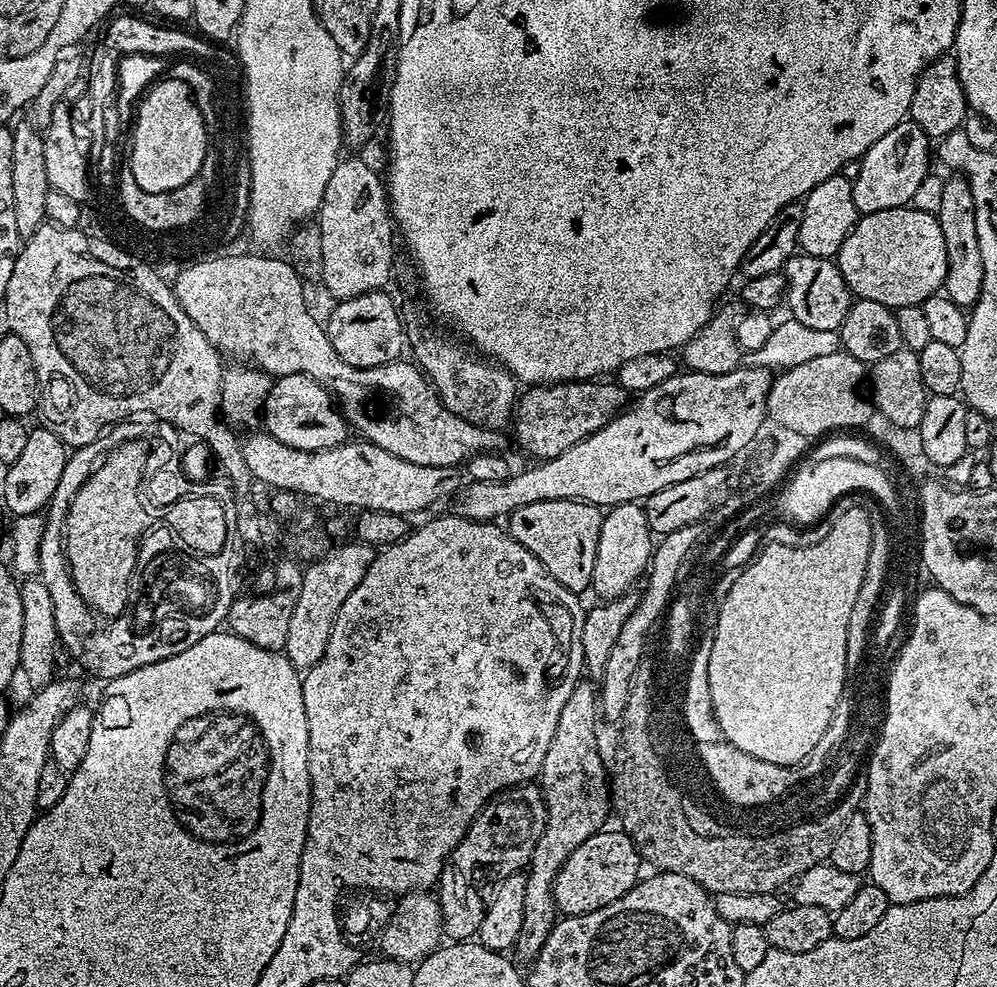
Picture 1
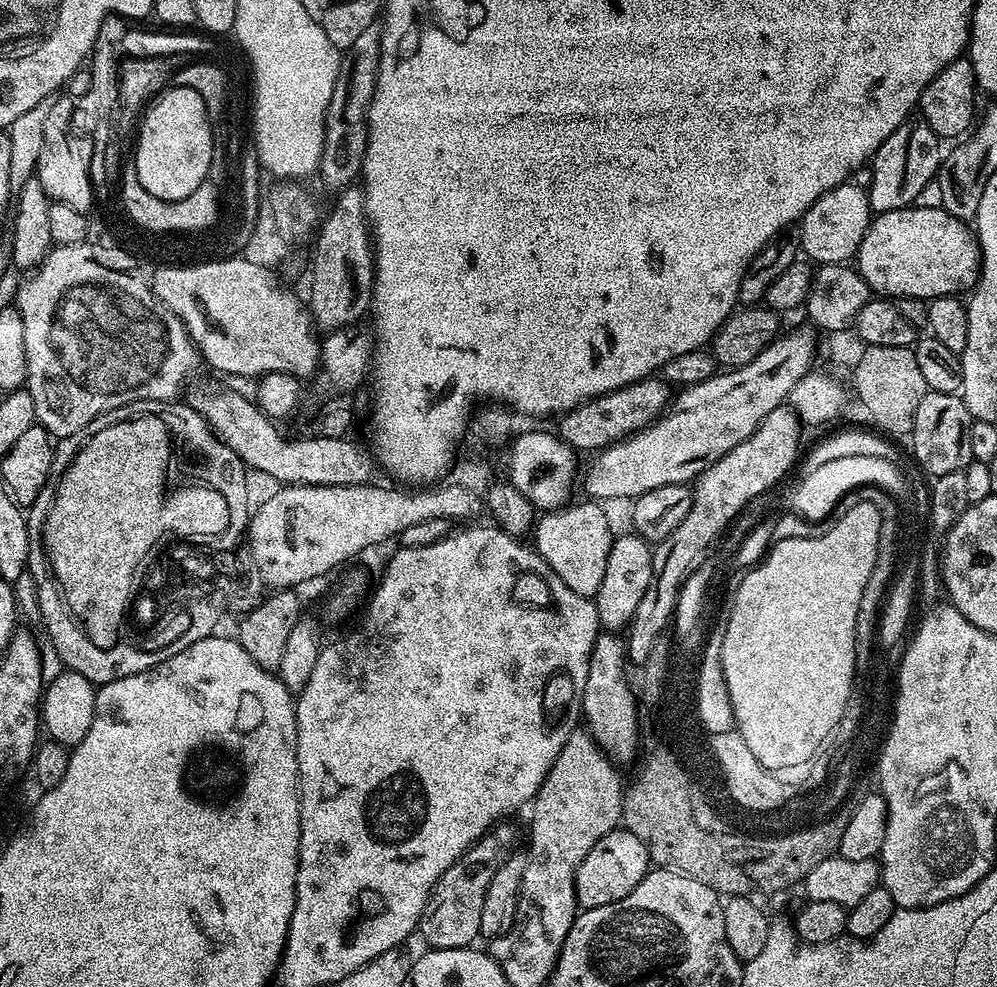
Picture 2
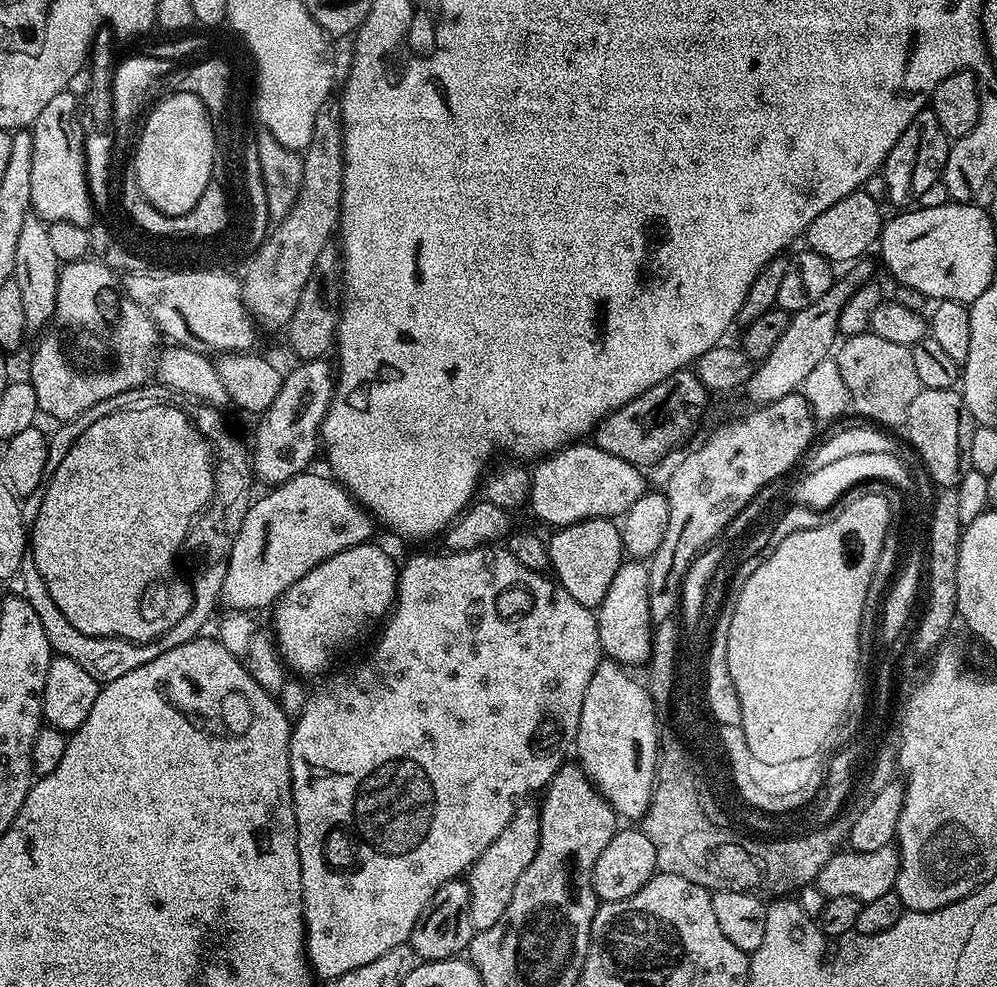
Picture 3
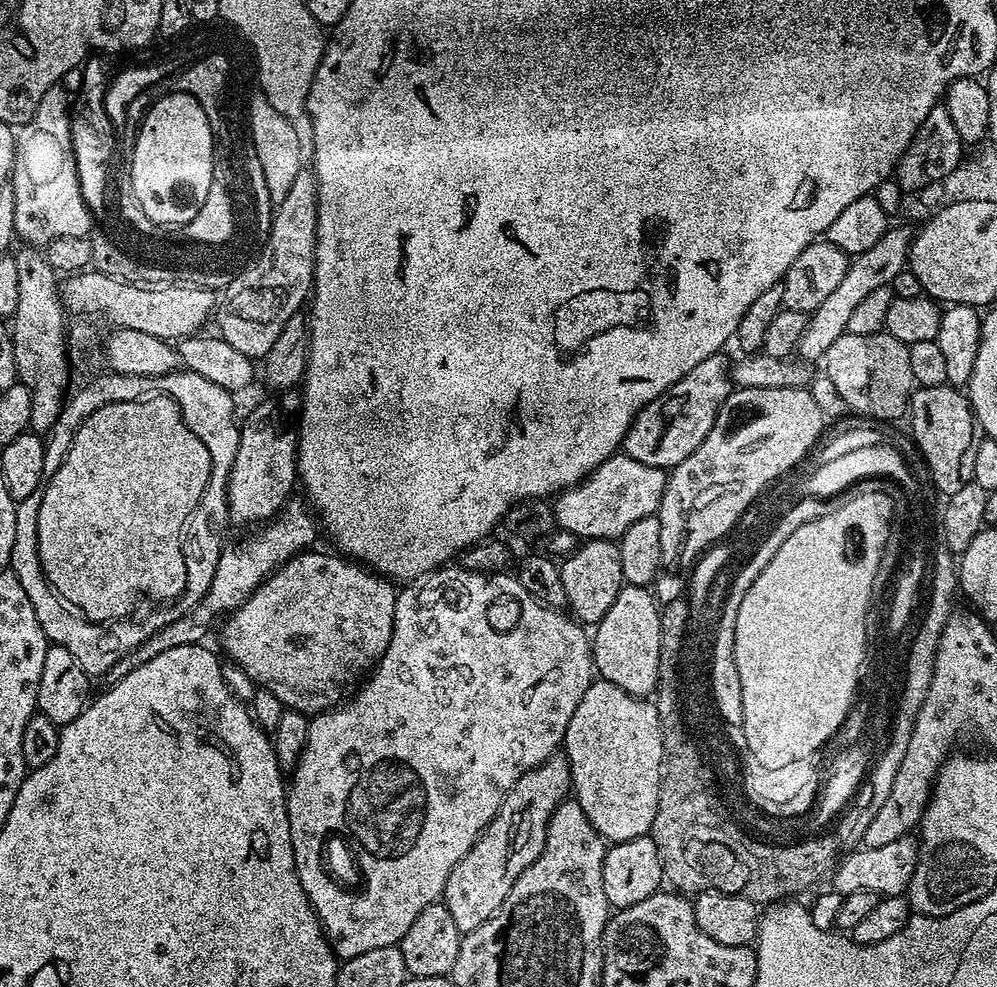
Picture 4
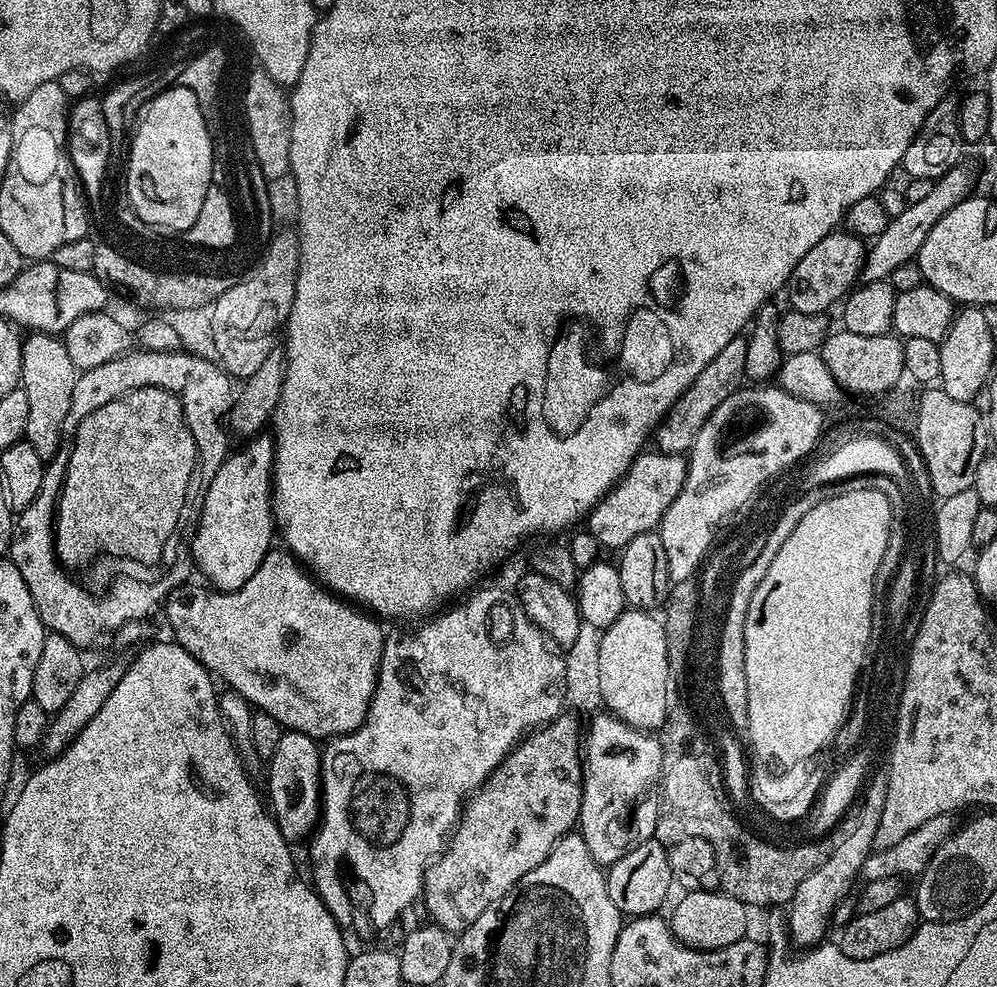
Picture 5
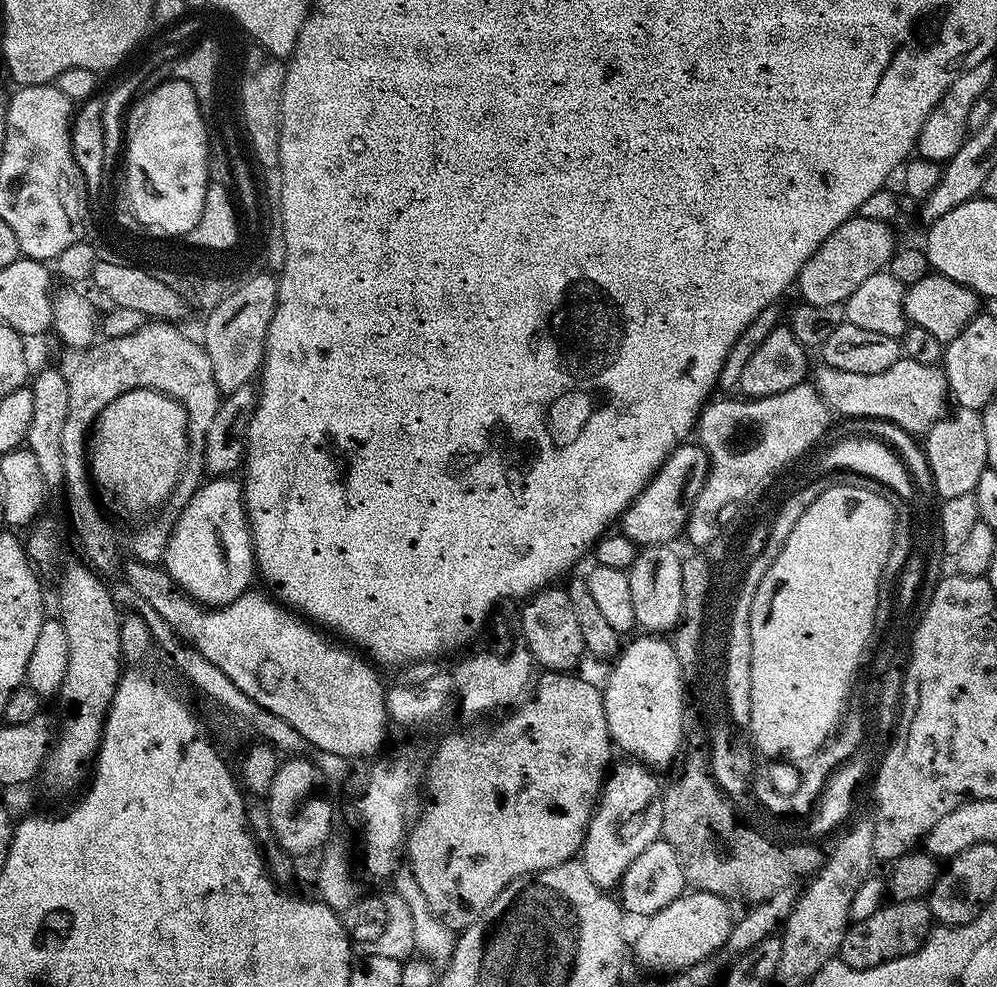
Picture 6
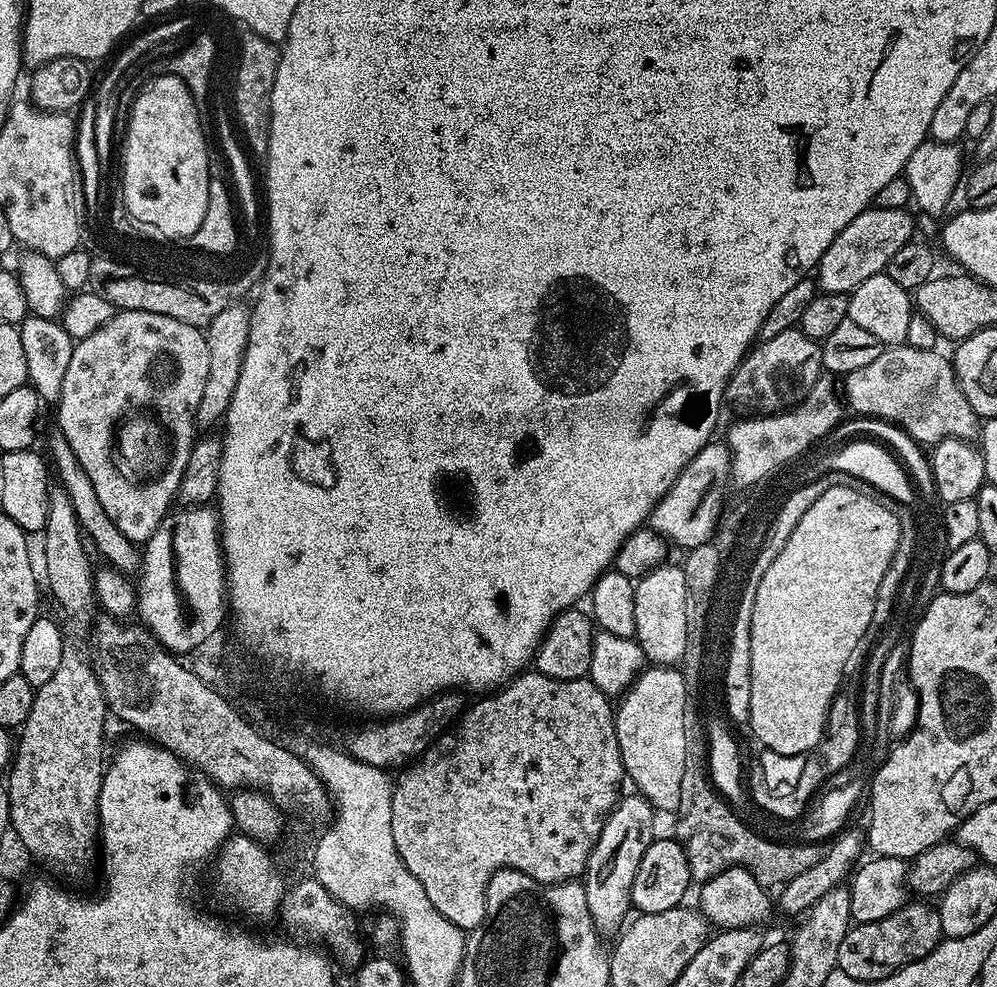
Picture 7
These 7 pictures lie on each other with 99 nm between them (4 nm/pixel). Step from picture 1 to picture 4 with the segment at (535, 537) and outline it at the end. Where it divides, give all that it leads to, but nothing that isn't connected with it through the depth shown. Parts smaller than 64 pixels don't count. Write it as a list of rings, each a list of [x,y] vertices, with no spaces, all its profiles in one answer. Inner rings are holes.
[[[584,540],[572,553],[563,557],[560,573],[562,574],[562,587],[565,588],[568,599],[567,611],[584,626],[595,626],[599,624],[602,618],[606,618],[610,606],[614,606],[614,598],[618,598],[620,589],[626,583],[622,574],[620,545],[610,540]]]

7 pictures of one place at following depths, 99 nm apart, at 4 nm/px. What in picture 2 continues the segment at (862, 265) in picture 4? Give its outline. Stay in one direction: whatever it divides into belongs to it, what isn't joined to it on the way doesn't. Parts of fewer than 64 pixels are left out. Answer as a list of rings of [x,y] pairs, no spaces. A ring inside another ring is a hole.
[[[811,327],[808,328],[796,328],[793,332],[785,331],[771,344],[766,345],[758,354],[758,358],[746,362],[746,366],[724,370],[694,386],[680,388],[673,395],[668,407],[660,413],[659,418],[645,426],[641,432],[635,432],[625,440],[617,440],[608,448],[600,449],[591,457],[592,465],[589,466],[588,473],[585,476],[583,473],[582,476],[585,490],[592,495],[589,497],[596,502],[624,499],[627,501],[658,486],[688,484],[695,481],[696,477],[714,462],[718,462],[718,458],[734,450],[738,442],[746,442],[746,438],[754,434],[754,430],[763,422],[766,414],[781,407],[789,399],[799,380],[813,371],[812,359],[818,356],[818,336]]]

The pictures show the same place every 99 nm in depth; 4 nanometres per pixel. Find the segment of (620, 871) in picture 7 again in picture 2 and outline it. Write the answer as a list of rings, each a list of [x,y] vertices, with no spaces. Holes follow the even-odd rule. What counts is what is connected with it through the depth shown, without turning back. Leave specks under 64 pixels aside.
[[[601,631],[590,650],[590,666],[586,670],[586,690],[582,701],[582,720],[588,723],[585,724],[586,730],[595,738],[601,752],[620,766],[630,763],[635,756],[637,759],[642,743],[638,696],[624,678],[623,664],[626,664],[625,637]]]

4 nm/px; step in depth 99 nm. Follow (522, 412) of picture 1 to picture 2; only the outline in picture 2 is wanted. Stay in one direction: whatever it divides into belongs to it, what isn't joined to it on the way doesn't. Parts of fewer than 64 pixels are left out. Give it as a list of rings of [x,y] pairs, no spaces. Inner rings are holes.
[[[649,378],[627,384],[604,396],[595,396],[584,404],[577,404],[569,412],[559,417],[560,428],[558,435],[561,440],[575,448],[577,453],[595,454],[602,448],[608,448],[617,440],[625,440],[635,432],[641,432],[653,420],[659,418],[660,413],[668,407],[674,395],[673,389],[665,384],[663,379]]]

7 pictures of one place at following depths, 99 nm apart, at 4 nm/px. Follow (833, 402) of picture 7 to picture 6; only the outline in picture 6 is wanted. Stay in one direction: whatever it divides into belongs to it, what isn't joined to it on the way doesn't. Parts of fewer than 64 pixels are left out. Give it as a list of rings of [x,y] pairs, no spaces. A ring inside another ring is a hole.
[[[808,382],[794,386],[790,390],[782,390],[782,394],[770,394],[757,400],[739,399],[716,401],[713,399],[698,417],[698,432],[700,428],[698,443],[708,455],[708,477],[694,502],[692,511],[688,514],[686,525],[686,537],[688,536],[689,542],[696,546],[710,544],[718,531],[716,523],[728,507],[731,509],[740,504],[759,481],[775,477],[774,474],[779,468],[786,467],[791,460],[798,459],[807,448],[814,447],[828,428],[830,409],[816,392],[815,387]]]

